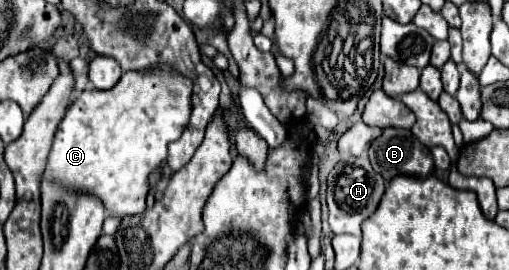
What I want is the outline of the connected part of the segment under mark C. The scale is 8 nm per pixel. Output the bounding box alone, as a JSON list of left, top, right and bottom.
[45,65,191,217]

